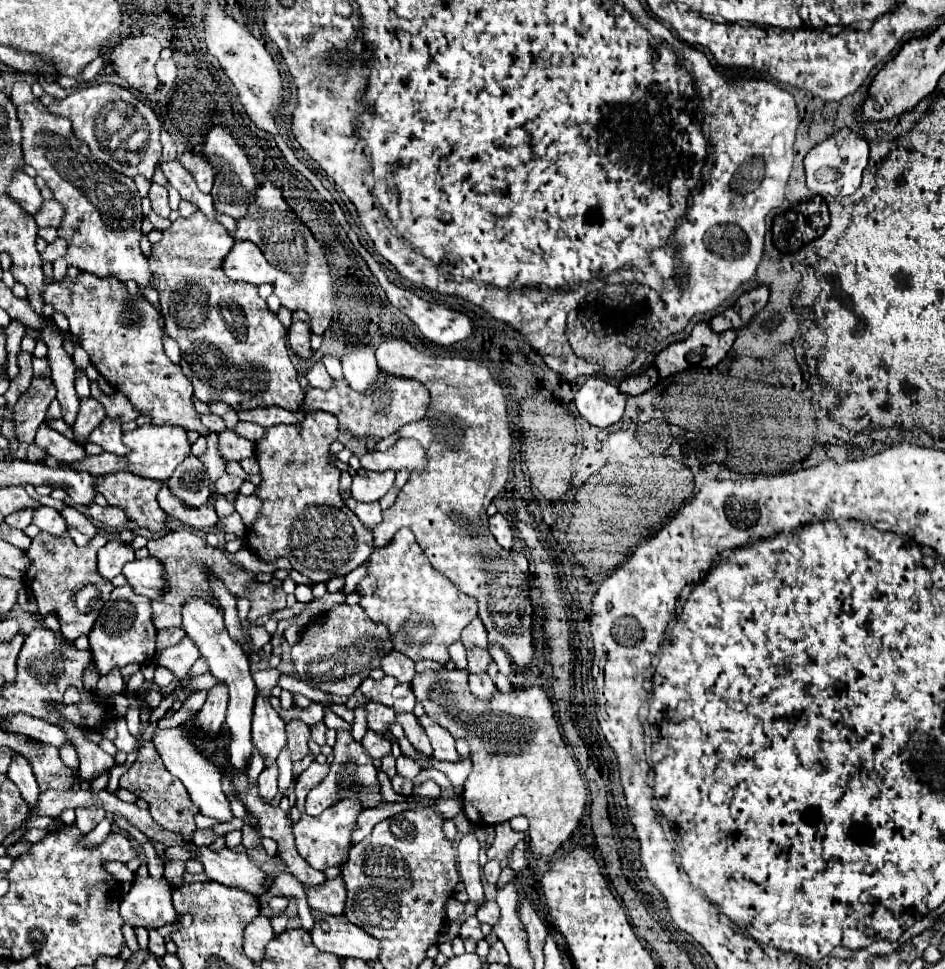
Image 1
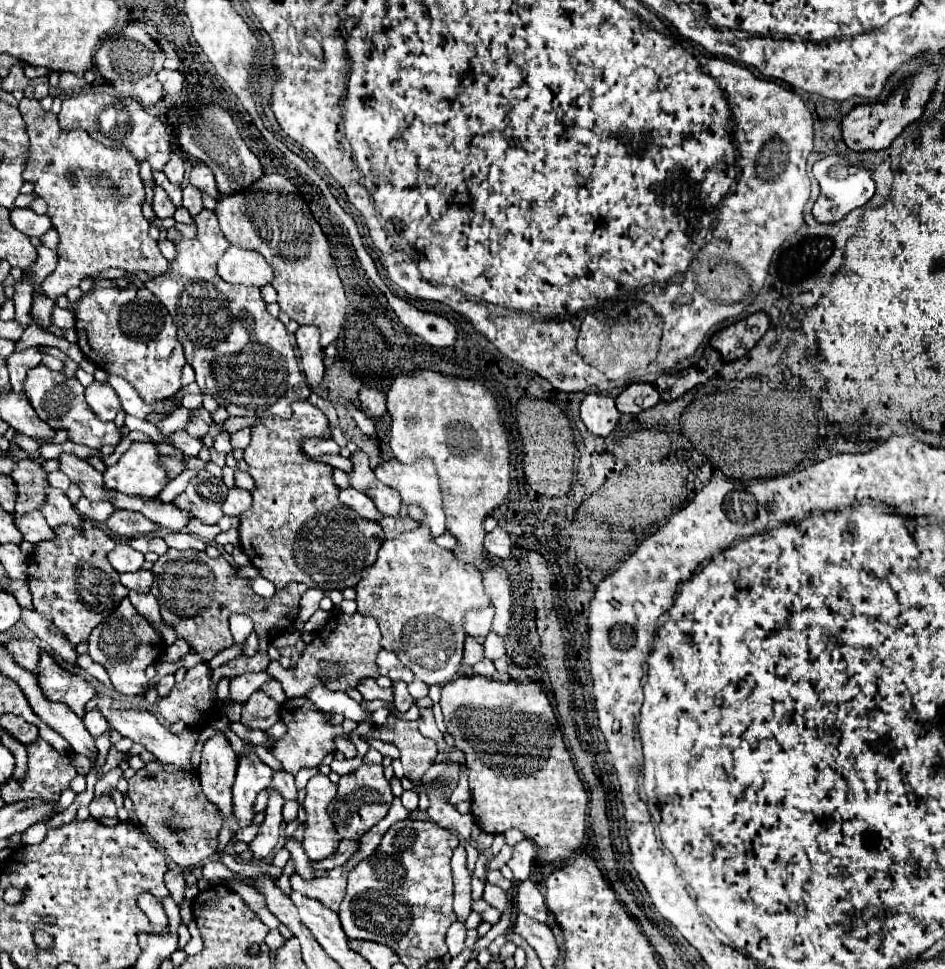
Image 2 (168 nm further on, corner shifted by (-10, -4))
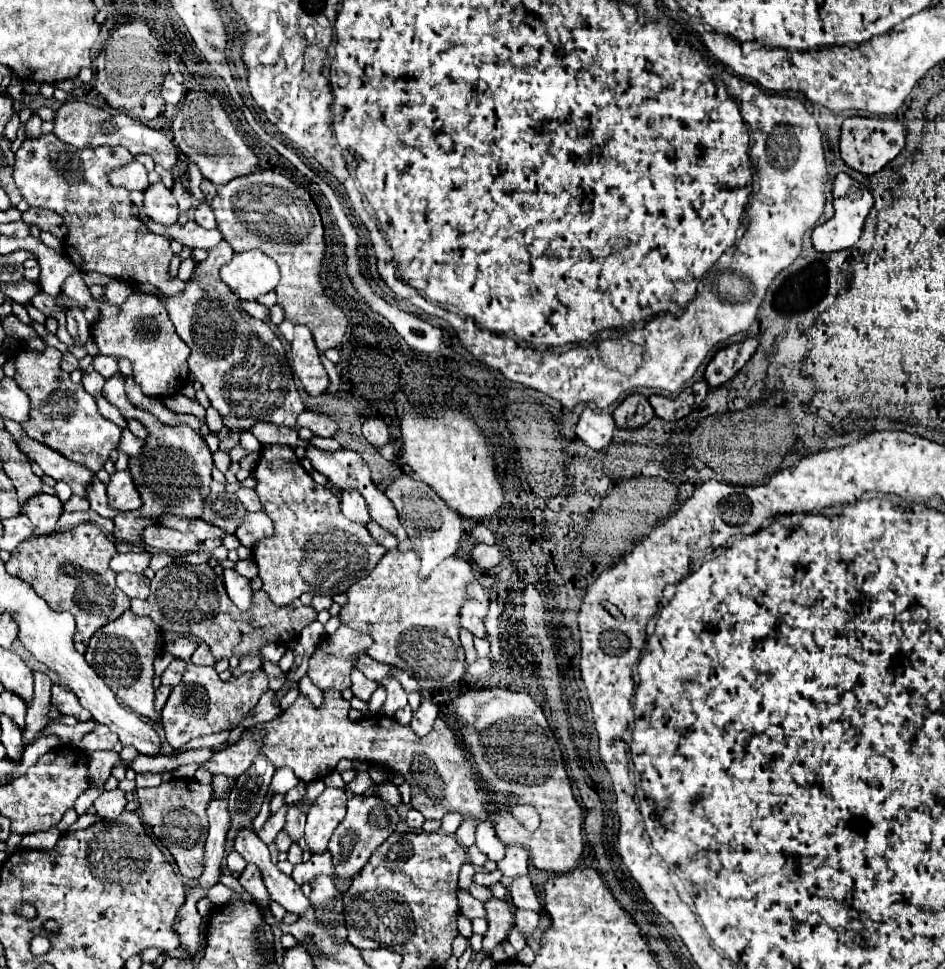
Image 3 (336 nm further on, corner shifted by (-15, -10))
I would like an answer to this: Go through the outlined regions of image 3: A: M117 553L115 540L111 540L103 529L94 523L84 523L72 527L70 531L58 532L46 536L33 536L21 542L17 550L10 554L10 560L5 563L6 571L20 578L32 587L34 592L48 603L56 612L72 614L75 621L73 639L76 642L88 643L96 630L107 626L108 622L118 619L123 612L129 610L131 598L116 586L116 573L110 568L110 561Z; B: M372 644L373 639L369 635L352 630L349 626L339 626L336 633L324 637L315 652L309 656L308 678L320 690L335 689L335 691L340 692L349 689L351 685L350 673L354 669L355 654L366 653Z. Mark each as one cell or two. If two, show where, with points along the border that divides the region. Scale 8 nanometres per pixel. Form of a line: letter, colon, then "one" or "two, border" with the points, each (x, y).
A: one
B: one

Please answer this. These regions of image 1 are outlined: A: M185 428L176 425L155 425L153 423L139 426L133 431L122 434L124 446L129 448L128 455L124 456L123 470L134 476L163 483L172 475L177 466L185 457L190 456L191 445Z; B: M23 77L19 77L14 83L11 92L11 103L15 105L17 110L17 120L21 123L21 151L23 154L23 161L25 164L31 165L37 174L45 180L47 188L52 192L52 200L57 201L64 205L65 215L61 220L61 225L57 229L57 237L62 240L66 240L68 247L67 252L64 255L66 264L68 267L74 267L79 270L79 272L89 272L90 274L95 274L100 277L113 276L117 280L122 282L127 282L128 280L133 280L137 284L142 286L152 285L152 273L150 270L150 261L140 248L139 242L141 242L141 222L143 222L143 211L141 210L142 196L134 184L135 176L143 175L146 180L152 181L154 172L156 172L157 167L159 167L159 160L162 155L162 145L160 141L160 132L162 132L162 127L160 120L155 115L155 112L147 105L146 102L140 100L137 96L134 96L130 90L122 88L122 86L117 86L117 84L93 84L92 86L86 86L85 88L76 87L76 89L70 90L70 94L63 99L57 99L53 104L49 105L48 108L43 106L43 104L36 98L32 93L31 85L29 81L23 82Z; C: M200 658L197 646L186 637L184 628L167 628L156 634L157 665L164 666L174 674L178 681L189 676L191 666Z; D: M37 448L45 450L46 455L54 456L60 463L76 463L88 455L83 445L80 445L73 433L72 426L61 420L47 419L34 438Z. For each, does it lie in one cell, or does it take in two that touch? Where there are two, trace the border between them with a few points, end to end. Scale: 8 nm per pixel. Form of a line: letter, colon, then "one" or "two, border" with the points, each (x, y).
A: one
B: two, border (46, 109), (66, 117), (70, 122), (74, 135), (94, 155), (115, 171), (131, 179)
C: two, border (186, 637), (176, 644), (156, 651)
D: two, border (46, 420), (51, 427), (76, 442)

